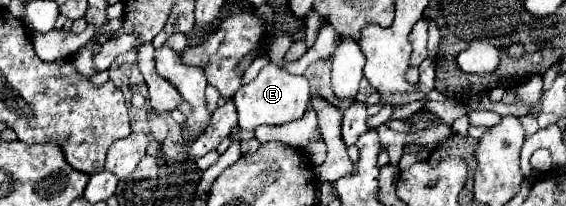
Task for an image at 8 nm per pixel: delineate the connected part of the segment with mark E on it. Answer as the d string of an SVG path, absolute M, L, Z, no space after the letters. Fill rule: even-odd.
M272 62L266 64L260 70L260 74L252 82L242 86L234 96L234 104L238 110L238 126L244 130L254 130L260 124L282 126L286 122L298 120L306 112L308 102L310 102L308 80L304 76L294 76Z

